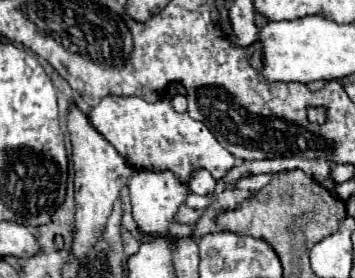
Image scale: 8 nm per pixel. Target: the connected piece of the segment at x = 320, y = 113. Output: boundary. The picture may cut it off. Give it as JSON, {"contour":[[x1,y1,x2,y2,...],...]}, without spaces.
{"contour":[[310,106,306,108,306,114,308,114,308,120,310,122,316,122,316,124,324,124,326,122,326,108,324,106]]}

